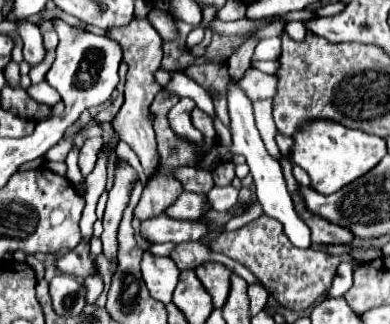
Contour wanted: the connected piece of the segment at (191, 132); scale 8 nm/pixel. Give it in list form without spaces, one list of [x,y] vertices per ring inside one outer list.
[[[181,98],[181,100],[171,108],[171,112],[169,112],[169,124],[171,124],[171,128],[173,128],[179,136],[191,140],[193,144],[201,144],[201,142],[203,142],[203,134],[191,124],[193,108],[195,108],[195,102],[193,102],[191,98]]]

